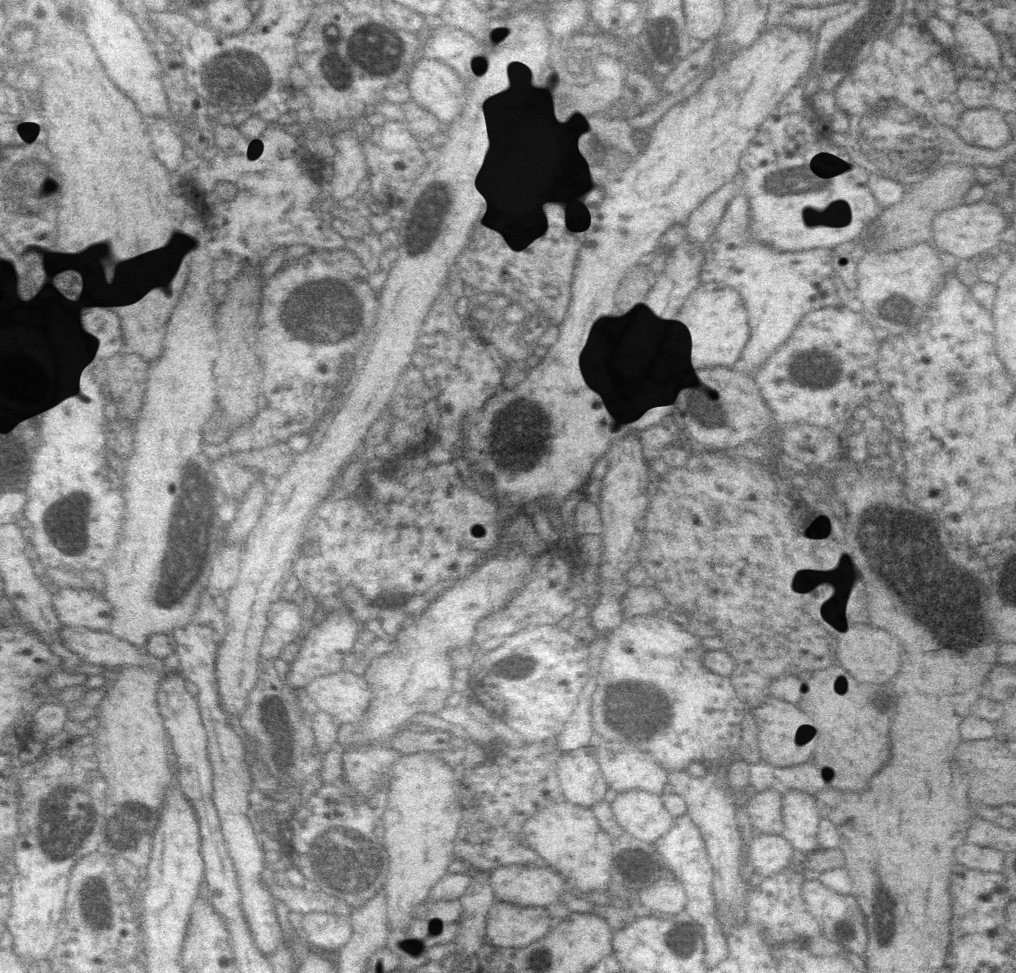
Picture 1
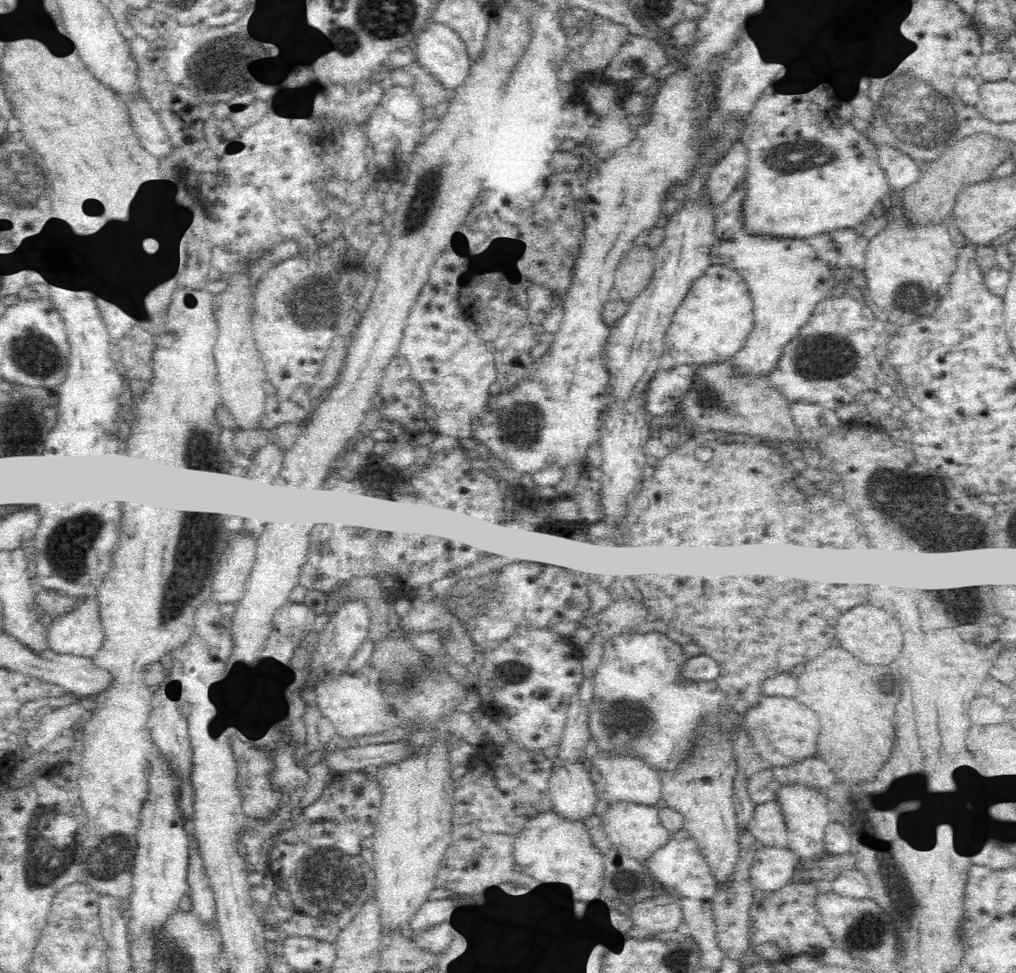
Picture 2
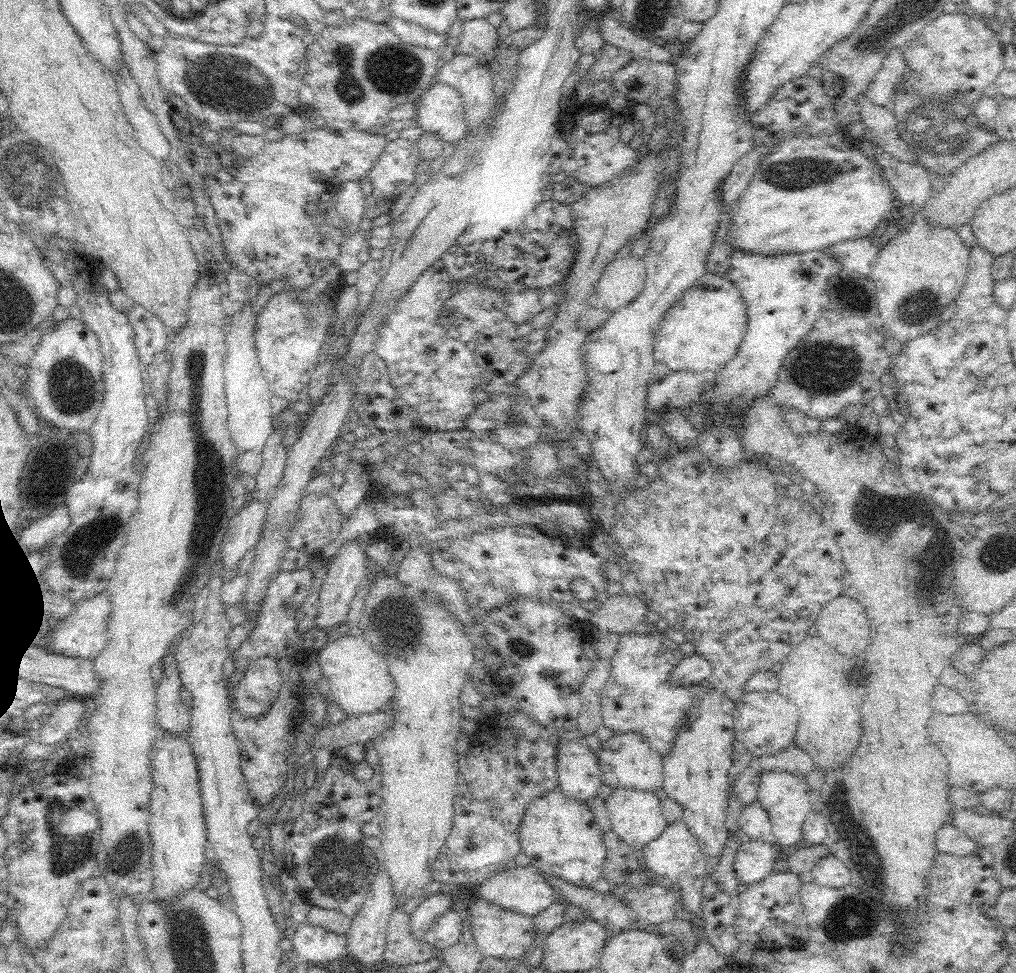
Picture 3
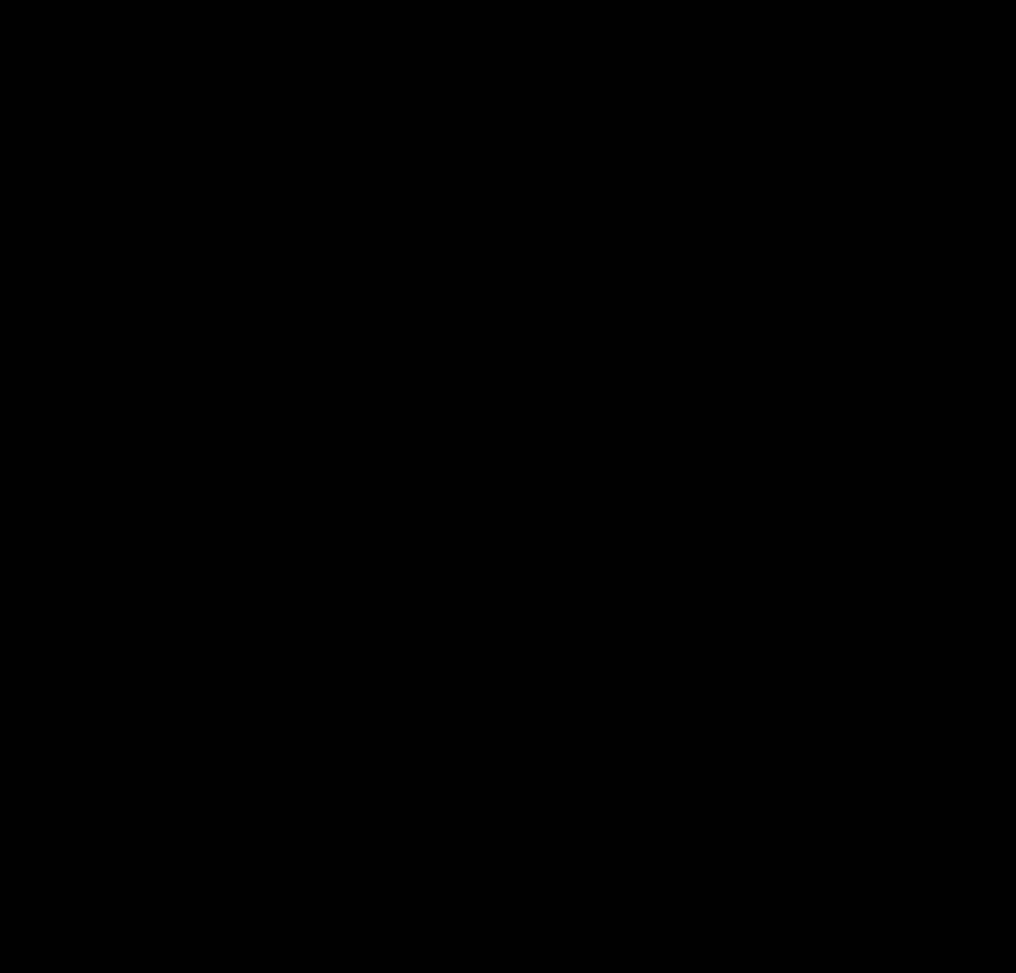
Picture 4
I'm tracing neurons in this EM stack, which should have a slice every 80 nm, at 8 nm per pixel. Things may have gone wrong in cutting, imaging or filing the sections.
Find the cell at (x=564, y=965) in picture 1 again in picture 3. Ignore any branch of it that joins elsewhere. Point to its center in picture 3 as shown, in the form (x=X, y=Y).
(x=574, y=946)

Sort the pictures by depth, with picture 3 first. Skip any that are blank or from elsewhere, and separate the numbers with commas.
3, 2, 1

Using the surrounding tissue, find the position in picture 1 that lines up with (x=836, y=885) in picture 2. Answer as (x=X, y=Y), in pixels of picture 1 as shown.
(x=823, y=878)

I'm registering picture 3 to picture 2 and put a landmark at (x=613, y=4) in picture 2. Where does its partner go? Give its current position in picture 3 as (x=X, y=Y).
(x=606, y=28)

